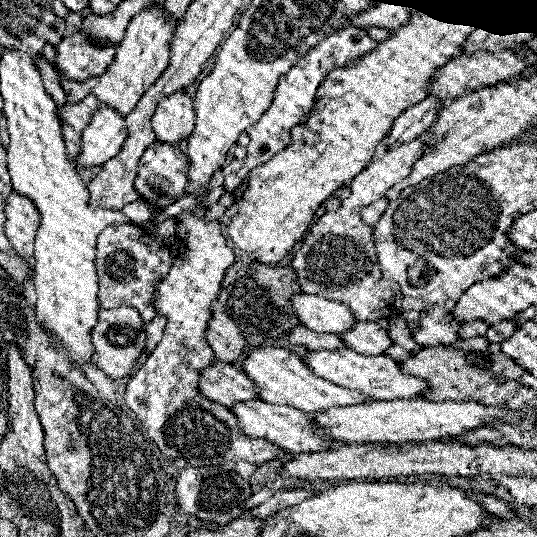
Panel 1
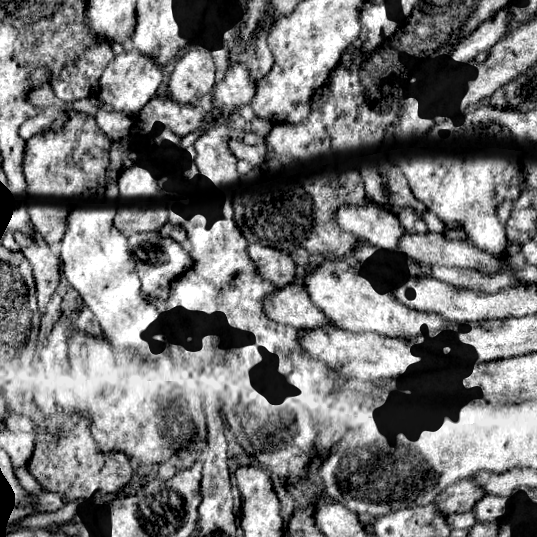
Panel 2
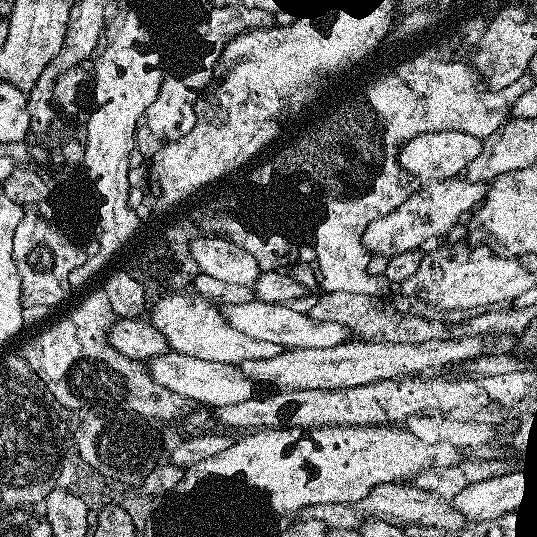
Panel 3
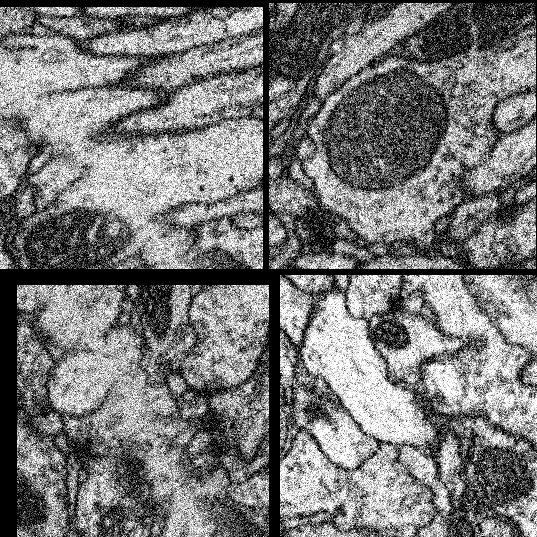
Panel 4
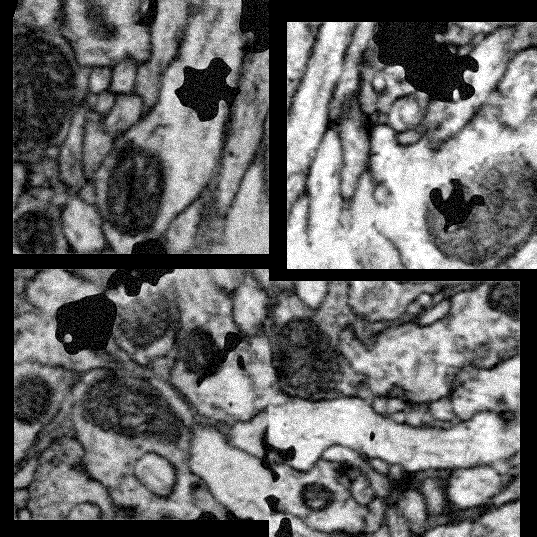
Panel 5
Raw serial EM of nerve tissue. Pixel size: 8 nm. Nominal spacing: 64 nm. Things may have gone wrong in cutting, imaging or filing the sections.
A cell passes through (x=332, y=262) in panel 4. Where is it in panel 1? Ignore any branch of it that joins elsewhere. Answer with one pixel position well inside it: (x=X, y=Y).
(x=326, y=317)

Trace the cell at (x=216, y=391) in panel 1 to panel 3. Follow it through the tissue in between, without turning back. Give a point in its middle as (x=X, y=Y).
(x=131, y=337)

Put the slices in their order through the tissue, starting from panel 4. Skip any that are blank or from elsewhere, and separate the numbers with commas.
4, 2, 5, 3, 1

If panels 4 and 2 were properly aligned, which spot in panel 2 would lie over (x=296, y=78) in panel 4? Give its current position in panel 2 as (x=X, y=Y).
(x=385, y=106)

